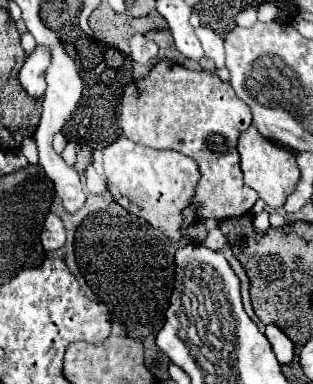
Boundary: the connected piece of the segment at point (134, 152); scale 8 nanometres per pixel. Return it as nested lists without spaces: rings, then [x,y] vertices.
[[[119,137],[115,143],[103,149],[103,169],[107,175],[107,189],[115,203],[165,231],[171,241],[181,239],[181,211],[189,205],[197,187],[197,163],[177,151],[157,151],[147,145],[133,143],[127,137]]]

